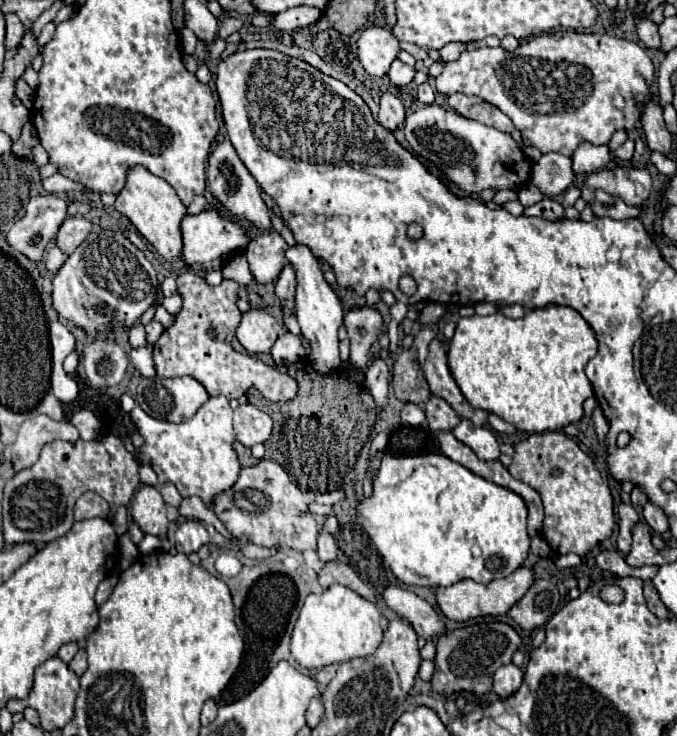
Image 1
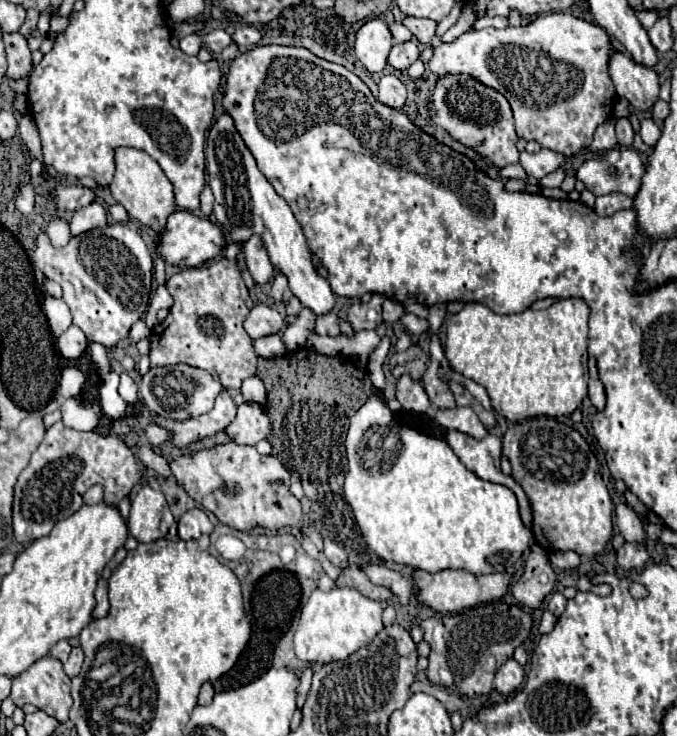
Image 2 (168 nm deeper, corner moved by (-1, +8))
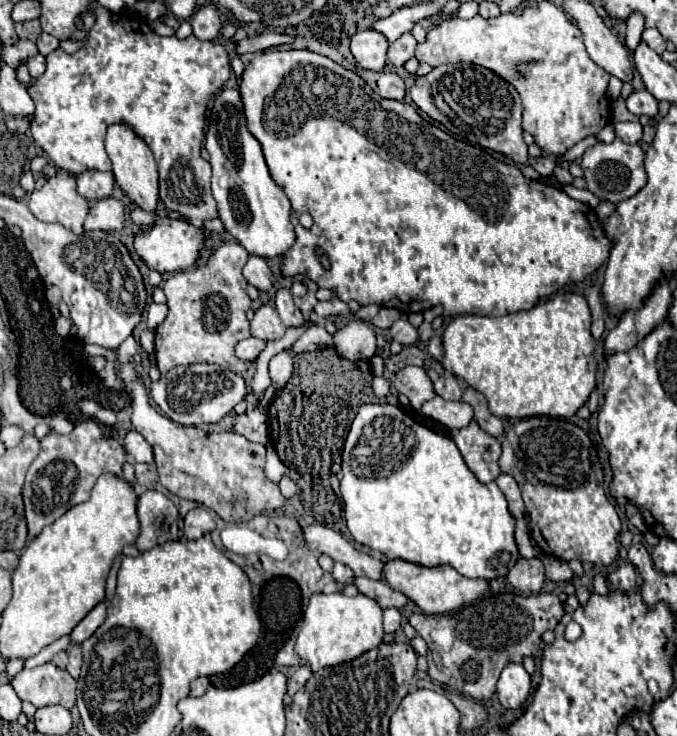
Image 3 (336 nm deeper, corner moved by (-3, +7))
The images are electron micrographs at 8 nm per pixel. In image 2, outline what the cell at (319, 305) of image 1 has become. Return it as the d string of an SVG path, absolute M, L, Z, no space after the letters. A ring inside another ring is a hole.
M222 114L210 128L206 138L206 166L210 174L210 188L214 192L214 216L220 226L224 226L230 234L230 246L226 248L226 258L234 260L242 252L242 244L250 236L260 236L270 262L288 276L290 290L294 296L316 314L326 314L332 310L336 298L330 290L330 284L318 276L316 268L312 266L310 248L306 244L306 238L302 234L300 224L296 222L288 202L276 194L272 184L264 178L264 174L258 170L254 156L242 142L234 120L230 114Z

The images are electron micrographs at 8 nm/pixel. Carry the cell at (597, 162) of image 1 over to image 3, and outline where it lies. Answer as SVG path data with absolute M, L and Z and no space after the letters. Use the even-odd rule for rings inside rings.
M612 123L614 133L624 143L638 143L642 139L642 125L640 123Z

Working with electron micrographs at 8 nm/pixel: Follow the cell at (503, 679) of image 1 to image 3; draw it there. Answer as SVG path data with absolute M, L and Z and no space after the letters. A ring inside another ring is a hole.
M510 663L500 675L496 693L506 709L518 709L530 695L530 675L520 663Z

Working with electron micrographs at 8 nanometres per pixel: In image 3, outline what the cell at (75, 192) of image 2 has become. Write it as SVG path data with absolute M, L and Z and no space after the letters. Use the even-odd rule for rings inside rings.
M86 171L76 179L76 189L78 193L94 203L98 199L110 197L114 189L114 175L112 173L102 173L102 171Z

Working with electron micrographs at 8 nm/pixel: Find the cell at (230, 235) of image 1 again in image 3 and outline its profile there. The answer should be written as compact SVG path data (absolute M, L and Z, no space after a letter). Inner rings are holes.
M164 217L158 219L148 231L138 233L134 239L134 247L150 269L156 269L160 273L172 273L172 271L184 271L190 265L194 265L204 249L204 241L206 241L206 233L202 229L182 219Z

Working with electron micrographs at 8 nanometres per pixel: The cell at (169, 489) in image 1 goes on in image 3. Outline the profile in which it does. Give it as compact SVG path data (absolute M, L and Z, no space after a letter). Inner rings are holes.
M136 431L126 433L126 437L124 437L124 449L138 463L154 463L154 451L152 451L150 443L140 433L136 433Z

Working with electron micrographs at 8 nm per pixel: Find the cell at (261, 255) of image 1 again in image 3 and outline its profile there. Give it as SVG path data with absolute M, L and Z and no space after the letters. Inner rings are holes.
M250 255L248 263L244 265L244 277L250 285L254 285L260 291L268 291L274 285L272 269L268 267L268 261L260 255Z

